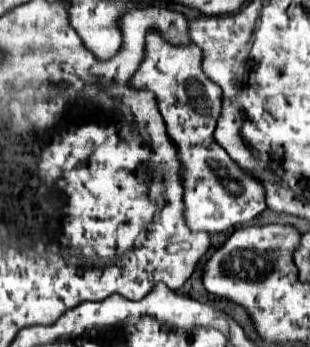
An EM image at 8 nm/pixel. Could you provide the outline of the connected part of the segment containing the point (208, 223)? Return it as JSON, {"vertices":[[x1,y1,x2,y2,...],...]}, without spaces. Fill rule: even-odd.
{"vertices":[[150,28,146,34,146,54,130,78,130,88,144,88,156,96,166,132,178,148,184,186,184,222,192,232,210,234,252,222,266,204,262,184,246,174,242,176,238,164,232,162,212,136,220,114,222,90,204,76,200,60,202,50,196,44,170,44,156,28]]}

